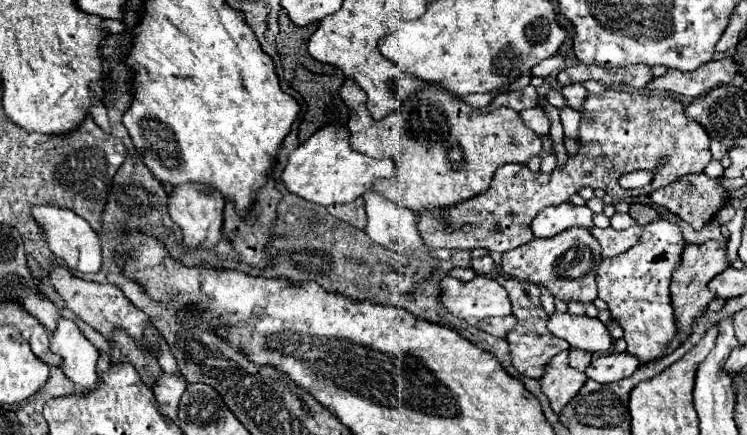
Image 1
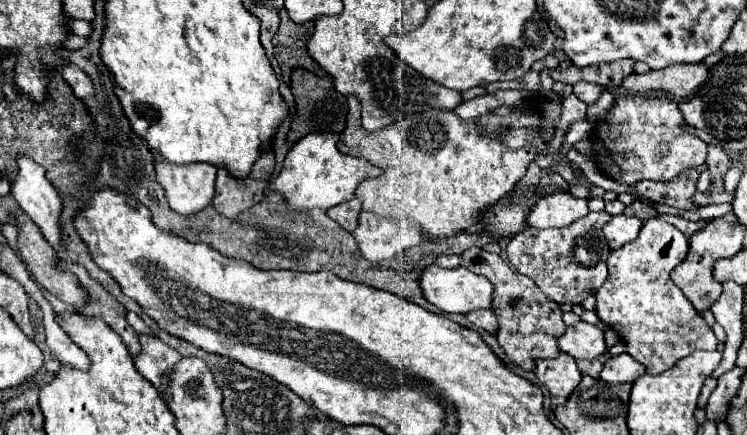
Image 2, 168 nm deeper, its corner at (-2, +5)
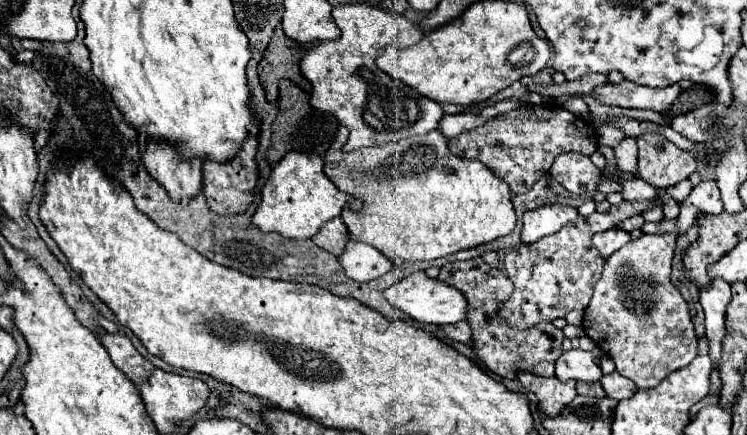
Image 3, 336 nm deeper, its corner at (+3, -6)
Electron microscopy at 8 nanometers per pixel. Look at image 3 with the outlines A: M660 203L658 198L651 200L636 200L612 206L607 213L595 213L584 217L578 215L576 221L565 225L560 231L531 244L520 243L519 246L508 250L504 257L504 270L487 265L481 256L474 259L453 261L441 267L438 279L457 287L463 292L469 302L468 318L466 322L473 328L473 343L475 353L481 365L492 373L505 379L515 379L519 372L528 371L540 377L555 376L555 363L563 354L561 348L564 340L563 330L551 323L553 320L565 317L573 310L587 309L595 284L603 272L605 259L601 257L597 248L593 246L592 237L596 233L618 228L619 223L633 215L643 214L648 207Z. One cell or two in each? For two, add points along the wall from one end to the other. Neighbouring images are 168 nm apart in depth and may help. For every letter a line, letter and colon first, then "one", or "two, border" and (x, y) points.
A: two, border (504, 270), (513, 289), (499, 313), (517, 329), (539, 321), (550, 322)

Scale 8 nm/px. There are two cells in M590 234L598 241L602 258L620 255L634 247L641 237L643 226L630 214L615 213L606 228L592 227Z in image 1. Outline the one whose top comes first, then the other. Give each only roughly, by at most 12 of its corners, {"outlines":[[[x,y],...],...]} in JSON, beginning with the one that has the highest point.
{"outlines":[[[615,213],[610,226],[617,230],[635,226],[630,214]],[[594,226],[589,230],[600,245],[602,258],[634,247],[643,226],[623,230]]]}

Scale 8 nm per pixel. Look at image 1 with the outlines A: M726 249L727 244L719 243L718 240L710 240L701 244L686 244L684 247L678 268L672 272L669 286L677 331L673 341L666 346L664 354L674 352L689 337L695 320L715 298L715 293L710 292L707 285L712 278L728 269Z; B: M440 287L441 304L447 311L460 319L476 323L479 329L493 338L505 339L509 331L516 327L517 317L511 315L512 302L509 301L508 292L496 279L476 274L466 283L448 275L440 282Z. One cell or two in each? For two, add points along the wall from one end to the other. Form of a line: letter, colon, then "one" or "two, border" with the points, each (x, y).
A: one
B: two, border (510, 315), (486, 317), (476, 323)

